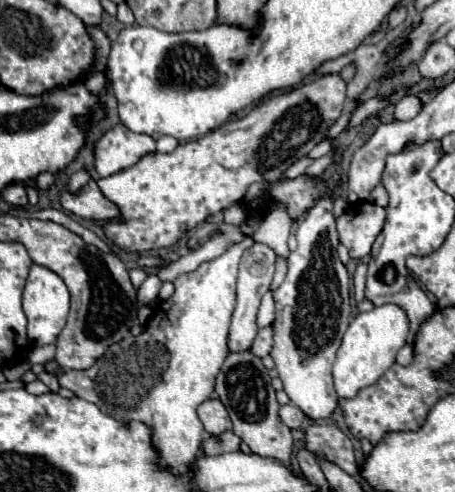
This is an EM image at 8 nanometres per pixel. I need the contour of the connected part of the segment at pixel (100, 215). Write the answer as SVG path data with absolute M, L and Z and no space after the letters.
M88 181L76 195L64 193L60 203L66 211L86 221L122 221L120 209L102 195L96 181Z

